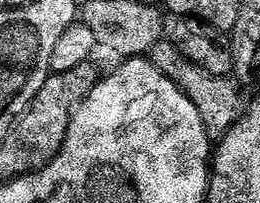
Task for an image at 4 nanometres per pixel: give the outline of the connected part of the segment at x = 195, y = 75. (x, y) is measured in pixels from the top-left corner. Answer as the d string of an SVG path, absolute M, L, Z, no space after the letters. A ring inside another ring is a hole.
M163 38L150 45L148 53L150 63L154 64L156 70L164 73L190 99L192 106L196 106L196 110L200 110L200 122L204 122L206 132L210 137L225 136L230 131L230 127L238 121L244 108L244 100L242 104L242 96L238 93L237 86L230 81L229 75L217 76L196 66L178 48L177 43L169 44L168 40Z

